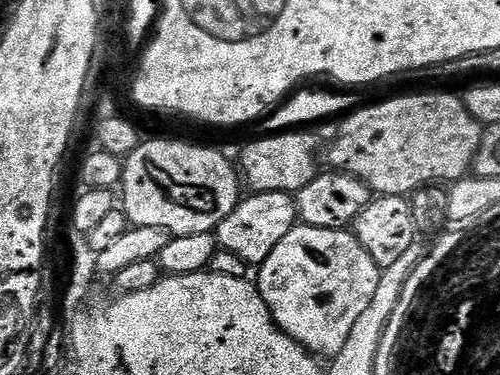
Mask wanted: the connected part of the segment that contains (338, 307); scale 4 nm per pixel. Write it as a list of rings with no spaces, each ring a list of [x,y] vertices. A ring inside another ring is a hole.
[[[298,223],[287,235],[287,239],[283,239],[256,270],[255,284],[263,303],[267,303],[271,311],[273,322],[287,336],[302,345],[306,353],[318,359],[332,359],[339,351],[343,351],[343,343],[347,343],[351,327],[355,327],[359,315],[363,315],[364,309],[371,303],[379,287],[381,270],[375,259],[363,251],[363,245],[348,228],[324,229]]]

